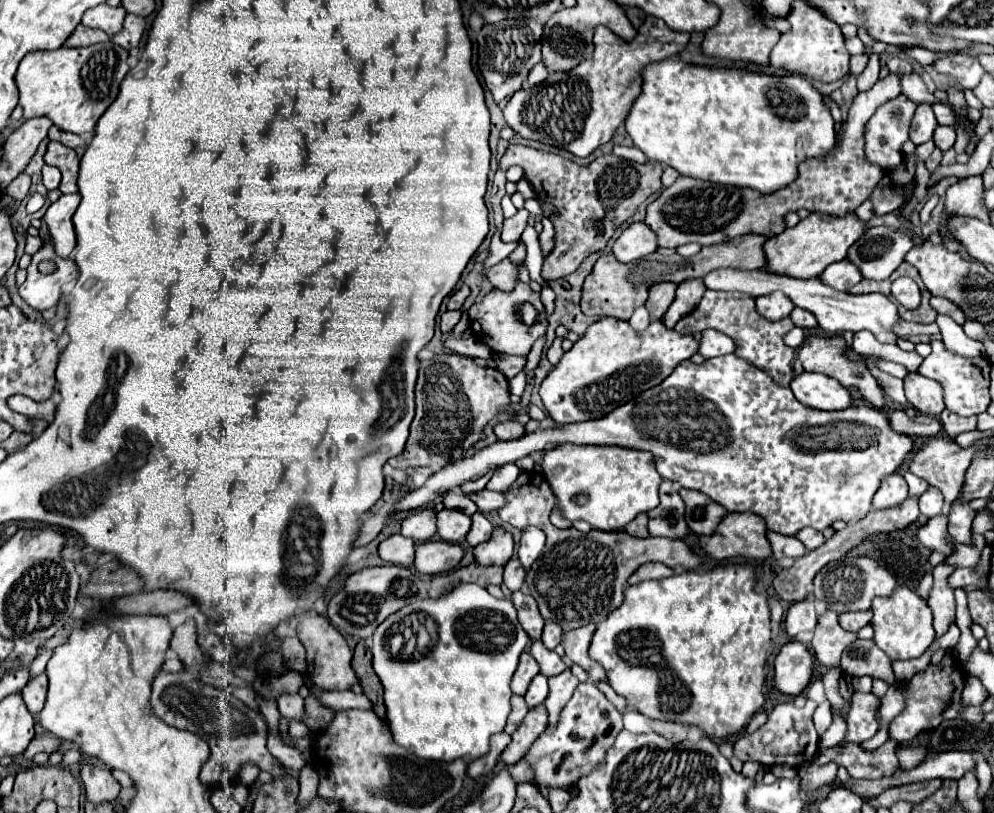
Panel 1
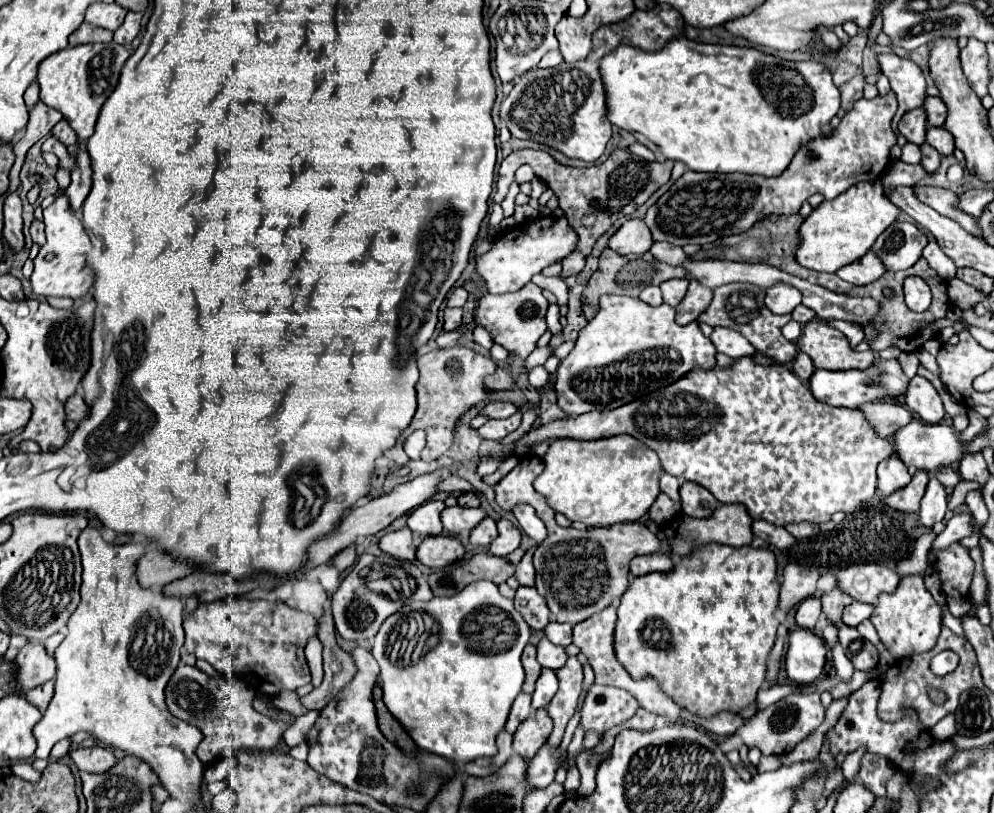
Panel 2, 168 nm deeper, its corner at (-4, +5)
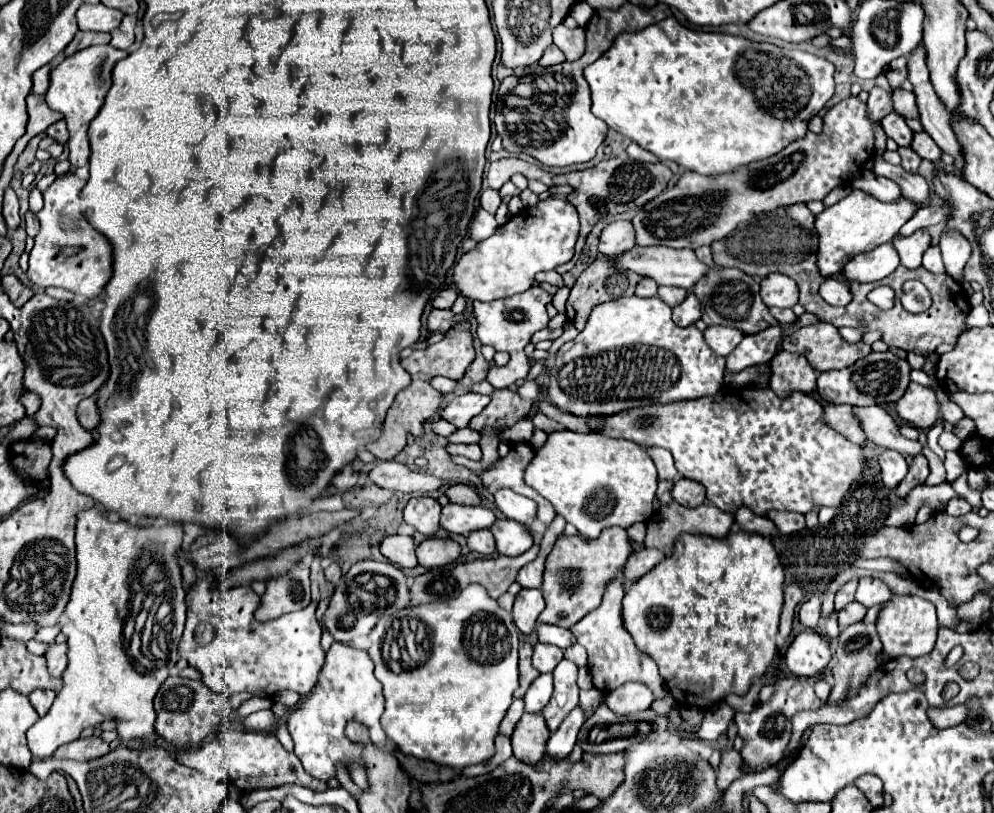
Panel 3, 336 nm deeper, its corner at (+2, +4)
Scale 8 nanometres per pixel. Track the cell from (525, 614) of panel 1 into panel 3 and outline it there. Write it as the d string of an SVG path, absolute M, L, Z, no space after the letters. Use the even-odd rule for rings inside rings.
M521 589L515 595L515 605L513 605L513 621L519 627L519 631L529 635L535 629L537 617L543 609L545 609L545 599L539 589Z

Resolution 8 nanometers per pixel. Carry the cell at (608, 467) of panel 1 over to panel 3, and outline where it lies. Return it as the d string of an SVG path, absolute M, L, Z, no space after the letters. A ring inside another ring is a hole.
M555 431L547 437L545 445L535 451L533 461L525 469L525 483L533 487L543 499L547 499L555 513L565 517L567 523L575 525L581 537L597 539L603 529L619 525L623 529L647 521L653 515L653 501L657 491L657 469L647 451L627 439L611 439L601 433L573 433L573 431Z

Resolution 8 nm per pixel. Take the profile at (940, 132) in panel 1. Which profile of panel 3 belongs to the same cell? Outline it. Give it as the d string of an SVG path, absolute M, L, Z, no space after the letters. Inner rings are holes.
M925 131L913 135L913 143L911 143L911 147L913 147L913 151L915 151L919 157L929 159L929 161L933 161L933 163L939 161L939 157L943 155L943 151L937 147L937 143L935 143Z

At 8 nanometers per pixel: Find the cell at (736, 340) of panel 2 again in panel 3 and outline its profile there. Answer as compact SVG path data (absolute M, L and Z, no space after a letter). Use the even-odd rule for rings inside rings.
M713 325L705 329L705 341L707 345L721 357L727 357L743 339L745 335L733 327L723 327L723 325Z

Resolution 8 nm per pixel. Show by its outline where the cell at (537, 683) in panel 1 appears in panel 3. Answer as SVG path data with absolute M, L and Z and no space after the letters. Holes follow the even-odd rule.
M551 673L539 675L523 697L525 713L541 713L543 707L549 703L551 693L553 693L553 675Z

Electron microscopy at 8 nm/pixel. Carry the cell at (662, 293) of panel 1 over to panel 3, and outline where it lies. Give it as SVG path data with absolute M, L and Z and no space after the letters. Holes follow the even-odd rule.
M659 287L659 297L661 297L669 307L677 307L687 295L689 295L689 291L685 291L685 289L681 289L681 287Z

